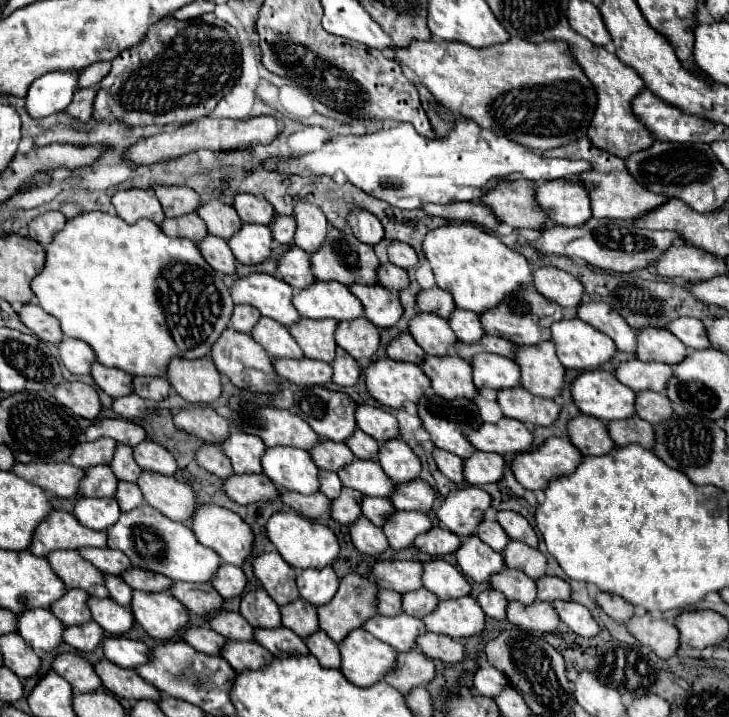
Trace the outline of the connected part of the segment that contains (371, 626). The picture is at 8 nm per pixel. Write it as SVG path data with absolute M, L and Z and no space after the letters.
M407 613L399 617L373 617L373 621L367 621L365 629L401 653L417 649L417 639L427 633L423 621Z

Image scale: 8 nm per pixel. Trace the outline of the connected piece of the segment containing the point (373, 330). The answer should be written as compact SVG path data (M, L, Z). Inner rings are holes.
M359 317L355 321L341 321L335 331L335 341L361 365L369 363L375 357L381 337L379 327L371 325L371 321L365 317Z

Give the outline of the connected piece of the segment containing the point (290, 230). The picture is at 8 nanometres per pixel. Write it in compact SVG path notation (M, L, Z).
M277 215L275 221L271 223L271 231L273 231L275 241L279 241L283 245L291 245L293 243L295 229L297 229L295 217L281 217L281 215Z

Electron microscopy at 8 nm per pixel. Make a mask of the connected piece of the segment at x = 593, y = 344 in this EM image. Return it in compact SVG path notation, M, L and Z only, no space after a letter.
M579 317L557 321L551 327L551 333L557 357L567 369L591 371L611 361L617 353L611 337L595 331Z

